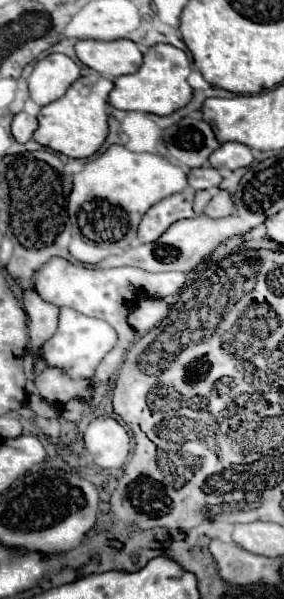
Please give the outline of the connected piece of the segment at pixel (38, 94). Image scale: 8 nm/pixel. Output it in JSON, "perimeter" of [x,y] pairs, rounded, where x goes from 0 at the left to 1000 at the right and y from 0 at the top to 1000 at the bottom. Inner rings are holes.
{"perimeter":[[[176,90],[127,104],[99,130],[106,160],[134,177],[162,177],[204,167],[275,130],[282,110],[254,97],[232,90]]]}

